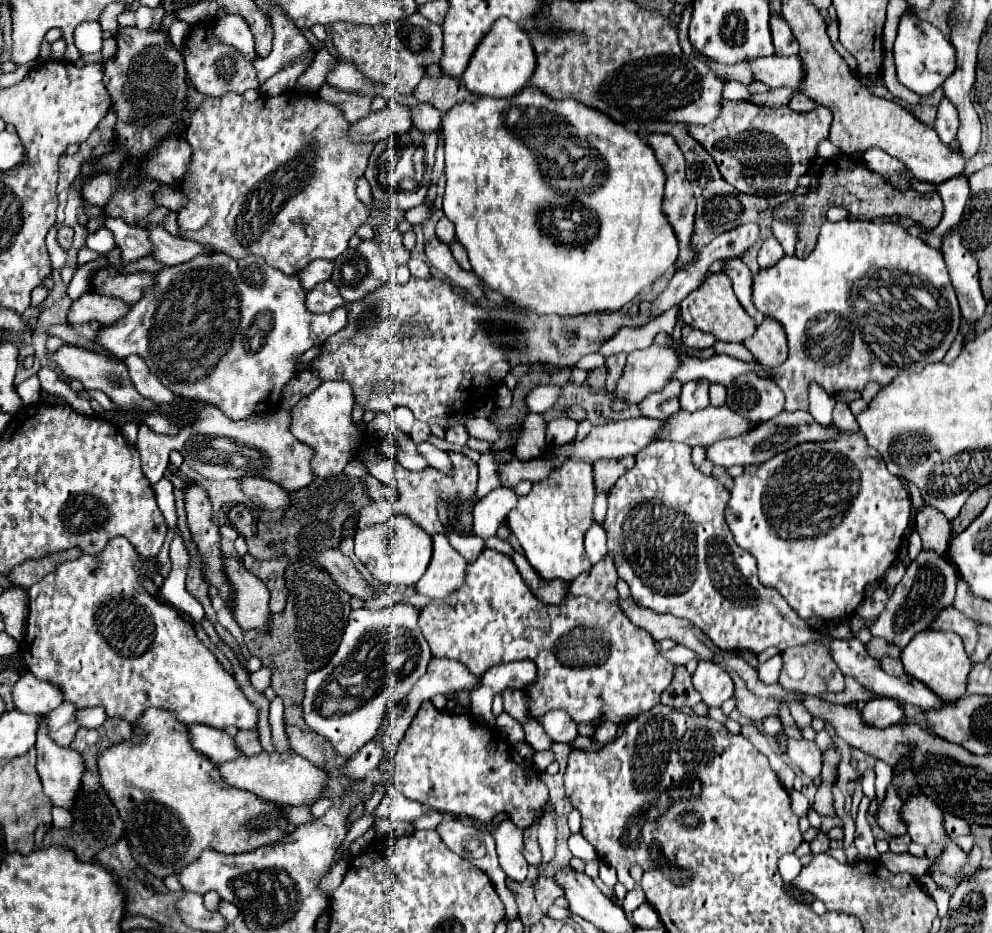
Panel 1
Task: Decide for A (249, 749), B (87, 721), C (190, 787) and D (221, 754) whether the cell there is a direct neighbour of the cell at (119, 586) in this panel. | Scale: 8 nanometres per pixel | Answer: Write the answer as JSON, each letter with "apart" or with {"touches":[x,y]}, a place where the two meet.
{"A":{"touches":[248,729]},"B":{"touches":[94,706]},"C":{"touches":[162,709]},"D":{"touches":[207,725]}}

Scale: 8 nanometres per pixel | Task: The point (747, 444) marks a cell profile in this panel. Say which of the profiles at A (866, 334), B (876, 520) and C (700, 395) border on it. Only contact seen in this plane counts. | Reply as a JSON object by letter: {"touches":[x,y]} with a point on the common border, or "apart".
{"A":{"touches":[795,410]},"B":{"touches":[791,447]},"C":"apart"}

